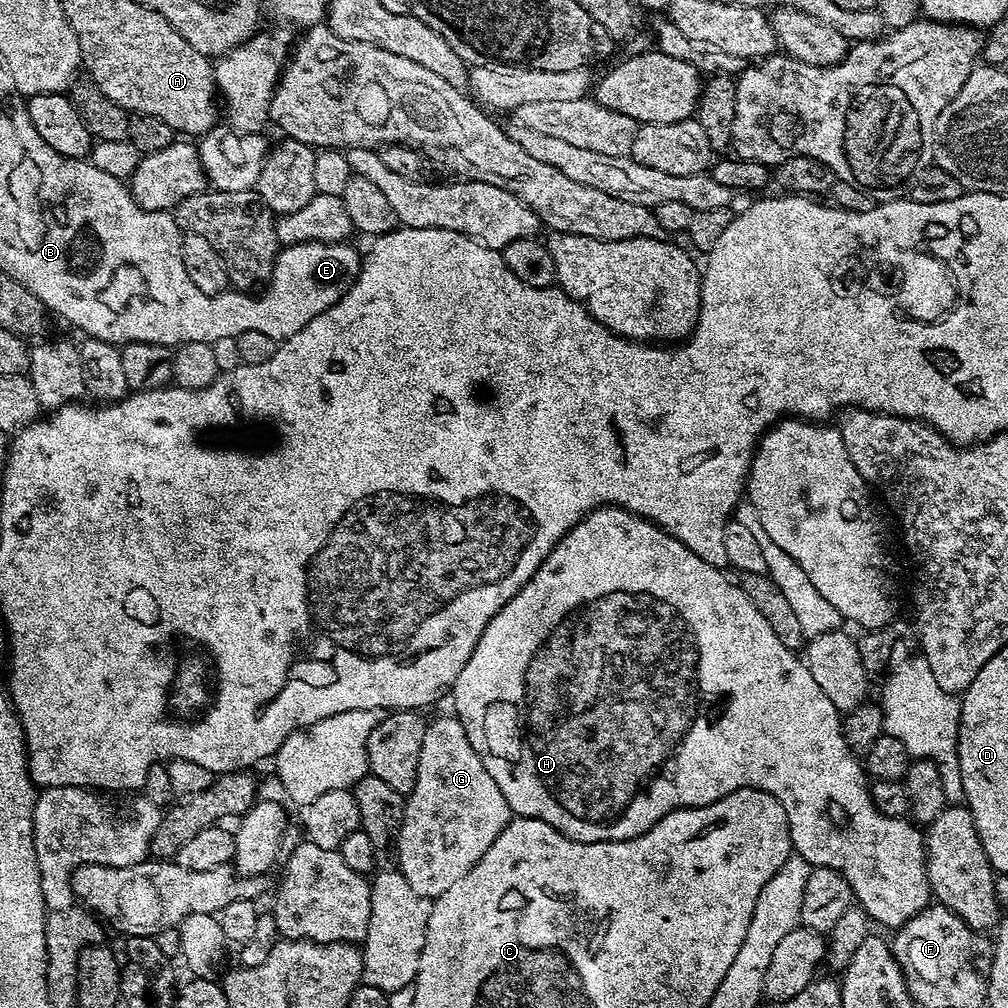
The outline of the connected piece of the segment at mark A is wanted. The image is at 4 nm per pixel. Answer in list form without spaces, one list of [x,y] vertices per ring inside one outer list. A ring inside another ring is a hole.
[[[109,10],[102,18],[96,18],[94,22],[78,22],[78,30],[88,39],[87,47],[90,49],[90,64],[96,67],[96,80],[100,83],[99,91],[107,96],[113,104],[119,104],[125,110],[131,110],[133,113],[139,114],[145,112],[154,118],[162,118],[162,122],[170,122],[170,126],[177,130],[185,128],[188,132],[204,132],[212,124],[212,119],[216,116],[216,98],[218,100],[218,89],[215,80],[213,79],[213,65],[209,57],[199,51],[197,45],[191,40],[188,41],[182,33],[179,32],[179,27],[174,26],[173,21],[168,20],[165,16],[159,16],[156,12],[147,10],[139,10],[140,12],[116,12]]]

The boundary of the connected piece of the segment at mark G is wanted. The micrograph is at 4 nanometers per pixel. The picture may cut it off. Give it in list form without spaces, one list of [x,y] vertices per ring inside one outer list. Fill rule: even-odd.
[[[444,714],[441,720],[429,723],[422,742],[422,758],[418,760],[418,778],[412,791],[407,793],[404,821],[398,841],[398,871],[401,872],[418,895],[435,898],[446,894],[462,874],[466,874],[490,850],[494,838],[502,834],[510,819],[508,803],[498,790],[498,782],[490,778],[482,758],[473,748],[462,722],[455,715]]]

